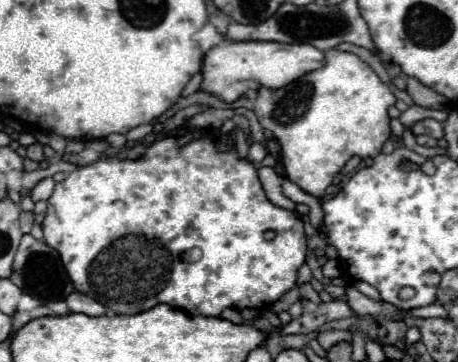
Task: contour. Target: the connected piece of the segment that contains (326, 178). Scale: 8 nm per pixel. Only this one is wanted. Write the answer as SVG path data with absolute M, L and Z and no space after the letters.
M327 52L327 62L323 68L305 74L291 86L283 86L279 90L259 88L255 94L255 114L265 130L271 130L273 136L281 144L281 162L285 166L285 176L299 184L305 192L315 198L323 198L327 186L333 182L335 174L345 166L351 156L377 156L381 146L391 136L389 128L389 106L395 104L395 96L387 84L379 80L373 68L363 62L359 56L349 52Z

